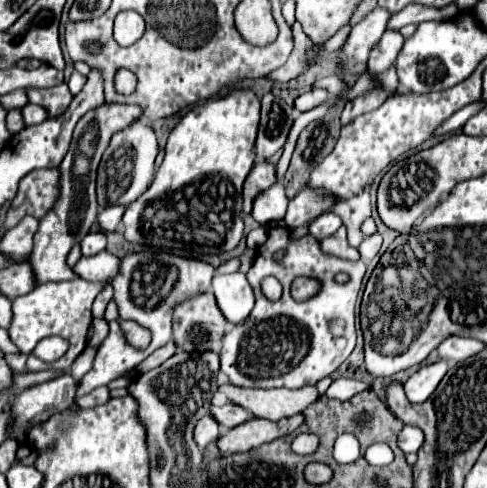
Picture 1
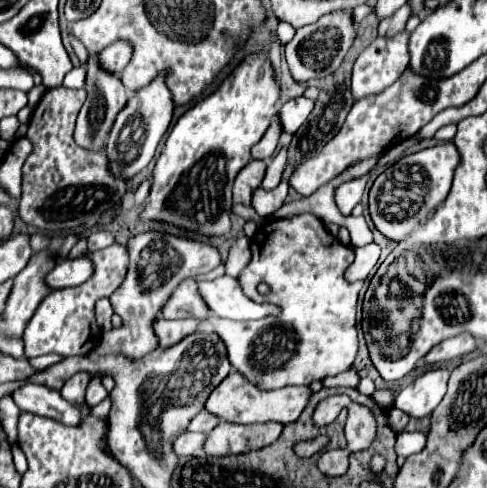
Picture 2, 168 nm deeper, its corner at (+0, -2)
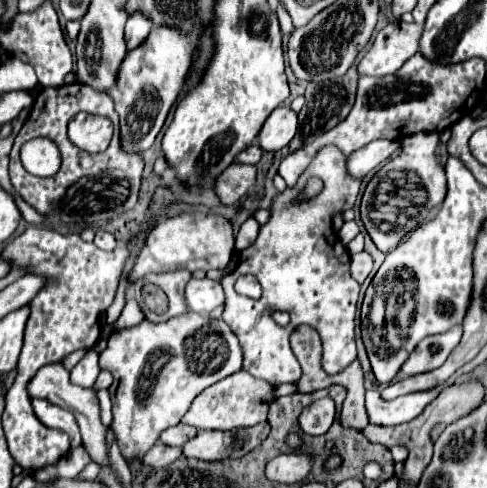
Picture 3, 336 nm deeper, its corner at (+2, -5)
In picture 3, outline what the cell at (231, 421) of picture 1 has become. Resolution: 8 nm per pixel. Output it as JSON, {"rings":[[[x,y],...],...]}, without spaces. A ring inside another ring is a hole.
{"rings":[[[178,424],[178,426],[172,426],[168,430],[164,430],[158,438],[158,442],[166,444],[166,446],[184,446],[184,442],[188,442],[188,438],[194,438],[198,430],[192,430],[192,426],[184,426],[184,424]]]}

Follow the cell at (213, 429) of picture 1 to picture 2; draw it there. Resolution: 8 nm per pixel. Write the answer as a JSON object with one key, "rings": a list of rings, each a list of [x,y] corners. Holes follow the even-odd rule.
{"rings":[[[186,431],[186,433],[182,433],[178,439],[176,439],[176,443],[174,443],[174,451],[178,451],[178,455],[180,457],[192,457],[192,455],[198,455],[200,451],[202,451],[202,445],[204,445],[204,441],[206,441],[206,433],[190,433],[190,431]]]}

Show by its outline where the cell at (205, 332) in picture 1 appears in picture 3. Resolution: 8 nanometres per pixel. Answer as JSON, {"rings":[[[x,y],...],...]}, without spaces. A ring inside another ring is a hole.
{"rings":[[[184,268],[162,272],[162,274],[148,274],[148,276],[144,276],[144,282],[152,282],[152,284],[160,286],[168,294],[168,300],[170,300],[168,312],[162,314],[162,316],[150,312],[148,308],[142,308],[146,320],[150,320],[150,322],[164,322],[168,318],[186,314],[188,306],[184,306],[184,286],[186,286],[188,280],[190,280],[190,272],[184,270]]]}

